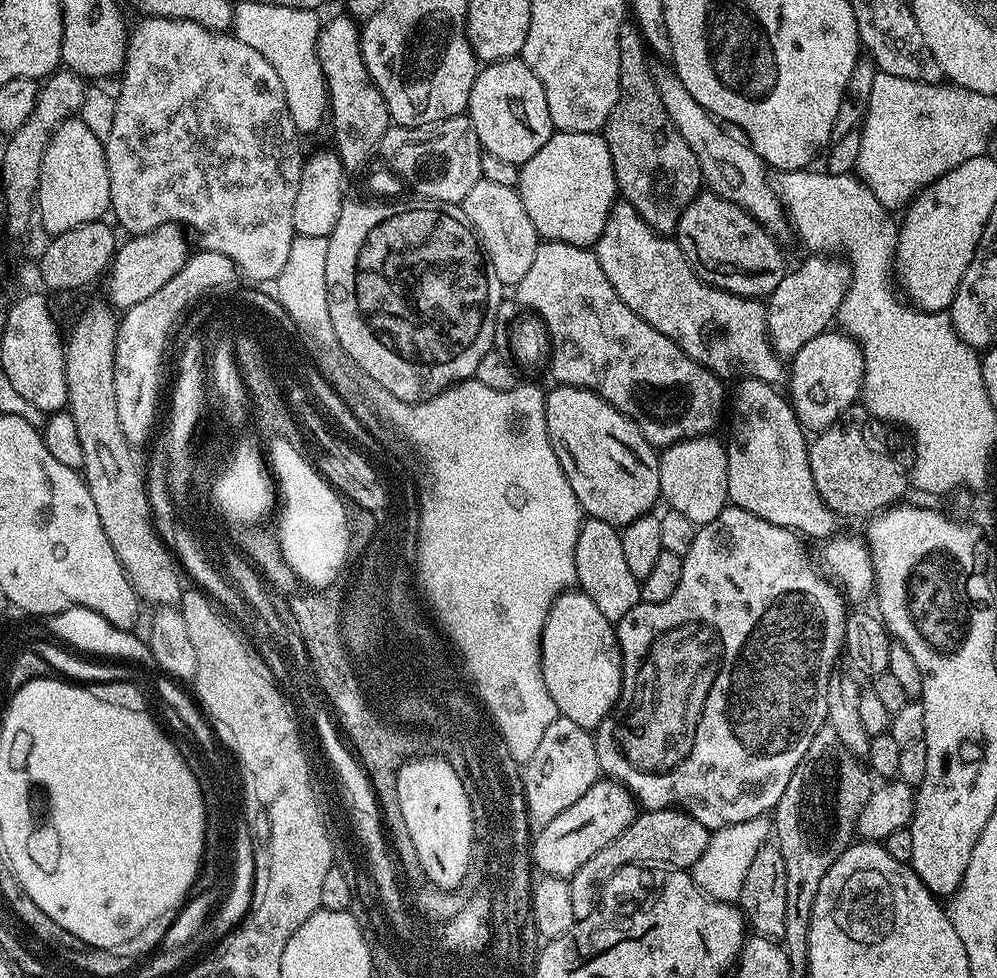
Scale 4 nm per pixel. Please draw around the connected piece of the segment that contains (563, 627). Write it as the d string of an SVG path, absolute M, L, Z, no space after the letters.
M579 590L562 592L552 603L552 609L544 623L544 633L540 636L540 669L546 682L546 690L550 698L554 698L557 713L570 718L570 722L578 722L578 726L594 730L615 709L624 677L620 643L616 637L613 621L606 619L598 611L598 606L594 606L594 602L586 598L584 592Z

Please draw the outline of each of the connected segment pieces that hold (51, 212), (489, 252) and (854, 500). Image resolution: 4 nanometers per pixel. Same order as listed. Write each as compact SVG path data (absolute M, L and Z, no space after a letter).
M69 118L61 122L44 147L44 161L40 167L40 187L35 207L38 209L38 224L48 231L49 237L62 234L66 230L74 230L74 226L82 226L82 222L94 222L109 215L110 174L106 166L104 141L94 138L94 133L86 127L86 122L79 118Z
M482 178L470 189L470 194L466 194L462 207L466 218L470 218L472 229L480 240L481 248L484 249L491 275L504 286L519 284L522 278L526 278L526 270L530 270L534 262L534 254L542 243L541 236L534 230L534 222L530 222L530 214L526 214L526 206L522 202L519 191L510 186L501 186L499 182L490 182Z
M860 402L853 404L835 424L815 433L808 444L808 461L810 474L814 474L814 486L818 486L818 494L826 502L826 506L840 518L844 516L871 518L877 512L901 503L907 497L904 495L910 492L913 459L914 445L911 439L899 427L885 424L883 420L870 414Z

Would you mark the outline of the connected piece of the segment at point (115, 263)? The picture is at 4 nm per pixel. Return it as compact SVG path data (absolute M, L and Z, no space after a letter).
M163 224L146 234L128 238L125 244L123 241L112 257L110 275L107 277L107 303L113 309L126 310L145 298L150 298L150 294L157 290L162 290L162 286L166 286L166 282L170 282L170 278L174 278L174 274L182 270L189 258L190 247L188 248L188 240L184 235L186 232L181 225Z

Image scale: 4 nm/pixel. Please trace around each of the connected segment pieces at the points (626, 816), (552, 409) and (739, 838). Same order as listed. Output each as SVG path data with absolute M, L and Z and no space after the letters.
M607 778L598 779L582 798L578 798L578 802L574 802L574 806L562 810L554 822L546 822L535 833L531 841L531 862L545 876L573 876L582 862L590 862L602 846L610 846L610 842L614 842L637 815L636 798L625 784Z
M562 384L553 387L553 392L549 391L544 397L546 402L546 434L550 438L550 446L554 446L554 454L558 454L558 462L562 466L562 470L566 474L566 482L570 482L570 490L574 490L574 498L578 498L581 509L591 519L601 520L602 522L610 522L617 526L623 526L634 522L638 518L649 515L653 511L652 508L661 499L660 495L660 458L657 449L652 447L650 442L646 442L646 438L642 434L642 430L630 418L626 418L626 414L622 414L596 392L591 392L588 388L575 388L569 384Z
M767 815L715 829L709 835L706 854L702 854L702 858L698 858L698 862L690 869L693 882L713 900L739 901L742 882L746 879L746 870L750 870L750 862L754 862L754 854L758 854L760 847L769 843L769 840L770 820Z

